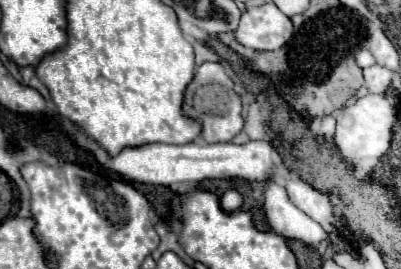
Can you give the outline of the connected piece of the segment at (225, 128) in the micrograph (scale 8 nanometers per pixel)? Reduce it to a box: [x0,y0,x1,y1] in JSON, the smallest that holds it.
[182,62,244,142]

